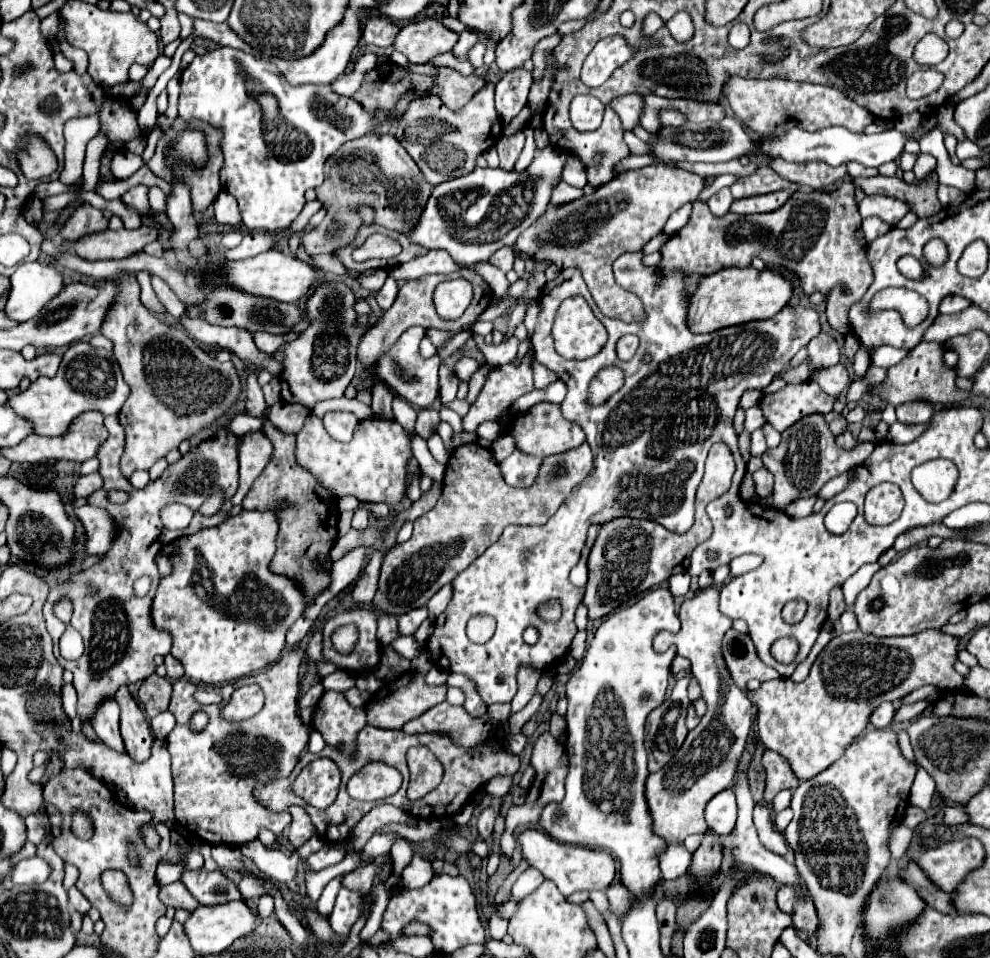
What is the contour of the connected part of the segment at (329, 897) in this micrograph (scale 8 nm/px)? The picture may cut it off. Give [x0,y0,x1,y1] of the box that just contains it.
[316,875,344,917]

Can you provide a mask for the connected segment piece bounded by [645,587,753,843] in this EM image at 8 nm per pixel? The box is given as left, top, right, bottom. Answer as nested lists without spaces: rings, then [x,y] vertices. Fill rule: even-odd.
[[[709,587],[695,597],[685,599],[679,609],[679,619],[681,631],[675,635],[677,653],[693,663],[691,671],[701,685],[707,713],[701,717],[701,723],[689,731],[685,743],[673,757],[675,761],[669,761],[669,765],[651,773],[645,785],[645,797],[653,815],[653,831],[669,843],[683,843],[685,837],[707,829],[703,809],[713,795],[733,783],[737,761],[743,753],[753,721],[753,705],[747,699],[747,693],[733,683],[721,655],[723,635],[733,621],[719,611],[719,591]]]

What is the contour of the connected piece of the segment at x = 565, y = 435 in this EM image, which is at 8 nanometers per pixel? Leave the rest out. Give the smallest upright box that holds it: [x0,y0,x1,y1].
[507,403,585,457]

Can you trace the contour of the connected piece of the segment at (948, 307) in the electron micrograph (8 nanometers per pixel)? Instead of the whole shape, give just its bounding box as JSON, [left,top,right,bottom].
[939,295,971,315]

